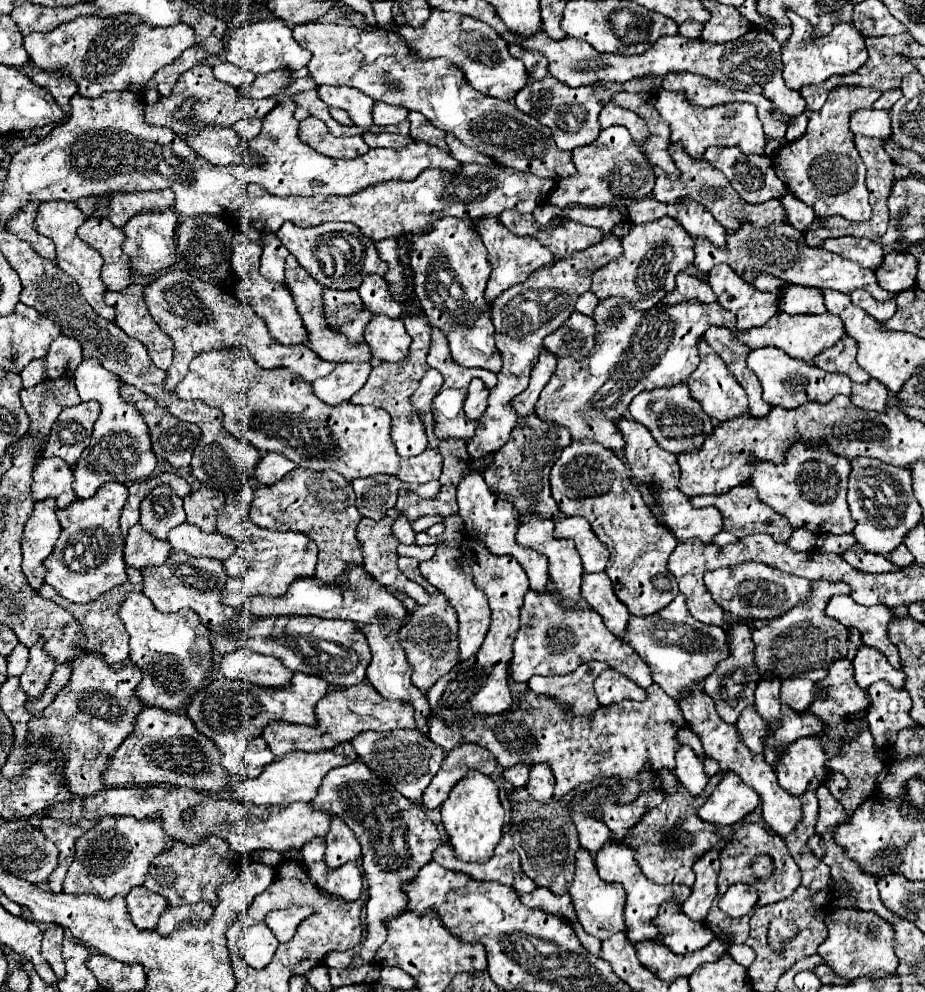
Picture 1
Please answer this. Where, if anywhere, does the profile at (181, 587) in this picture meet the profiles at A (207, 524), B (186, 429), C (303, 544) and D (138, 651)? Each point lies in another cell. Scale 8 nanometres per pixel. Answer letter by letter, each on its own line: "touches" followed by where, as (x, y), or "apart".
A: apart
B: apart
C: touches (225, 604)
D: touches (177, 610)

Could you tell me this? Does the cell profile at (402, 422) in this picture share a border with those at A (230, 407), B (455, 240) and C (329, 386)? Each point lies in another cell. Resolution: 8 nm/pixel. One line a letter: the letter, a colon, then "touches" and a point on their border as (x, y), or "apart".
A: touches (390, 428)
B: touches (413, 283)
C: touches (363, 386)

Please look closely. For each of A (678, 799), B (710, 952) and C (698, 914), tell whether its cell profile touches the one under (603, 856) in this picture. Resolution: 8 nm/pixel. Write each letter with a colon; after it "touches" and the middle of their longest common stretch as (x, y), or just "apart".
A: touches (643, 872)
B: touches (647, 939)
C: touches (687, 898)

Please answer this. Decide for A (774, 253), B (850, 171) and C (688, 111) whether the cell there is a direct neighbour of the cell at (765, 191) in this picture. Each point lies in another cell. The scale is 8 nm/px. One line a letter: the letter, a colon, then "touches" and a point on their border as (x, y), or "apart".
A: apart
B: touches (777, 174)
C: touches (732, 146)

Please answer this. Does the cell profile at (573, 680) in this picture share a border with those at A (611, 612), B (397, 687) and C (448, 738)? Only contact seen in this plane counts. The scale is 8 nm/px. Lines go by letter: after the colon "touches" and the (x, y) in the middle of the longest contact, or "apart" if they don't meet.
A: apart
B: apart
C: touches (549, 697)

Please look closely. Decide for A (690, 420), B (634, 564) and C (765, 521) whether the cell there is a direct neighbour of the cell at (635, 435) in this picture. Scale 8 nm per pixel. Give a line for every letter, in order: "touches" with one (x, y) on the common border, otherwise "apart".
A: touches (652, 436)
B: touches (671, 532)
C: touches (708, 505)

